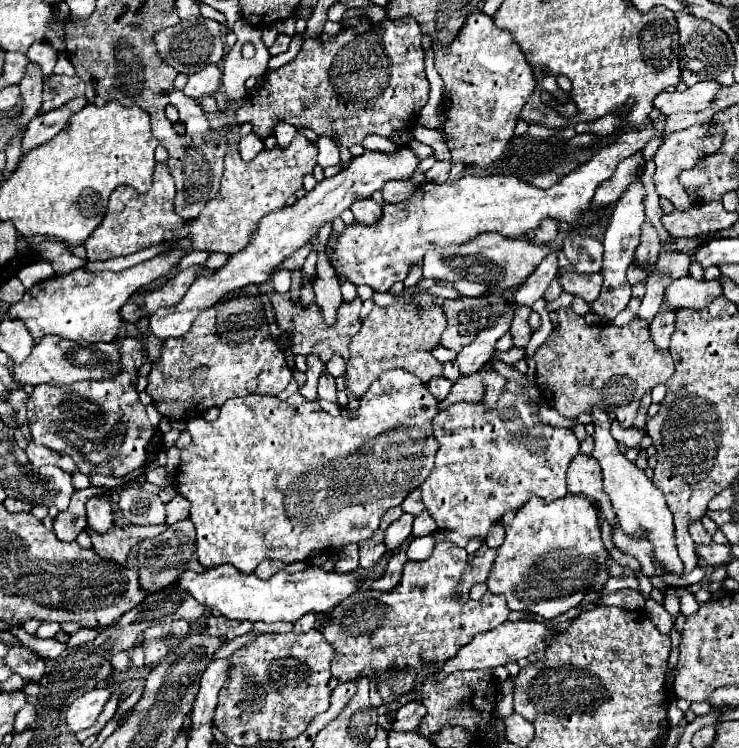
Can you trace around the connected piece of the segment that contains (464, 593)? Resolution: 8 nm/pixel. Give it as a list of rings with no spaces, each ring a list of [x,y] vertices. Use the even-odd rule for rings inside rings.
[[[487,548],[487,552],[483,556],[477,556],[473,560],[471,566],[467,566],[465,574],[463,574],[463,582],[459,586],[459,594],[463,600],[467,600],[469,596],[469,588],[475,584],[475,582],[485,582],[491,568],[493,568],[493,562],[495,562],[495,552],[497,548]]]

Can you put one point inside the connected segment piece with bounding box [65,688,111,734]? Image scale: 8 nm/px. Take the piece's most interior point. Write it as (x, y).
(83, 712)

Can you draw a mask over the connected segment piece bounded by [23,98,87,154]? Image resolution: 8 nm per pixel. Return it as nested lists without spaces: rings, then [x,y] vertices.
[[[75,98],[69,104],[49,110],[37,118],[33,118],[27,124],[27,130],[23,132],[23,154],[31,152],[33,148],[49,142],[57,132],[61,132],[67,124],[67,118],[77,112],[79,108],[83,108],[87,104],[87,98]]]

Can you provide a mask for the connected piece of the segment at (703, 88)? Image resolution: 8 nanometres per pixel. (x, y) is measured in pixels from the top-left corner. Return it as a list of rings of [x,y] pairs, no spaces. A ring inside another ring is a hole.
[[[707,80],[707,82],[693,84],[685,92],[677,92],[677,90],[661,92],[653,100],[653,104],[667,116],[677,114],[677,112],[699,112],[711,104],[711,100],[715,98],[719,88],[721,88],[721,84],[717,80]]]

